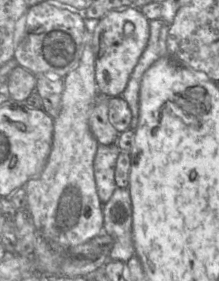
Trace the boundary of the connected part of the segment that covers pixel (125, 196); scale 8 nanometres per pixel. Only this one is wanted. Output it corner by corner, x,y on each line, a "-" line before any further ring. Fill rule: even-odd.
116,188
107,203
102,206
103,232
113,239
113,246
109,253
109,260
126,262
135,255
132,238
132,202
128,188

